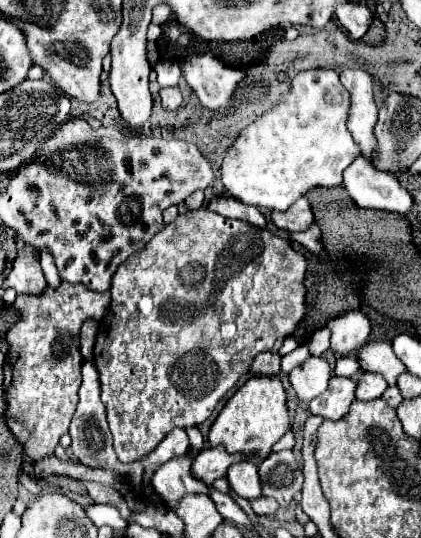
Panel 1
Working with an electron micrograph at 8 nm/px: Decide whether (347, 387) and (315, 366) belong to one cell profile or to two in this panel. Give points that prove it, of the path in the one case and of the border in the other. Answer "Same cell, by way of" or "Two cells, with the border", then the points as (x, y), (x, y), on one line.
Two cells, with the border (309, 404), (316, 397), (320, 397), (322, 393), (327, 392), (333, 374)

